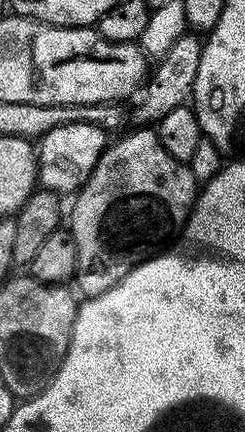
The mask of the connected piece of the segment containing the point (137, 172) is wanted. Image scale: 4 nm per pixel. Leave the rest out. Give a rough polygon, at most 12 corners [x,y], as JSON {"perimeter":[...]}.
{"perimeter":[[154,128],[107,145],[73,197],[78,292],[182,234],[190,164]]}

